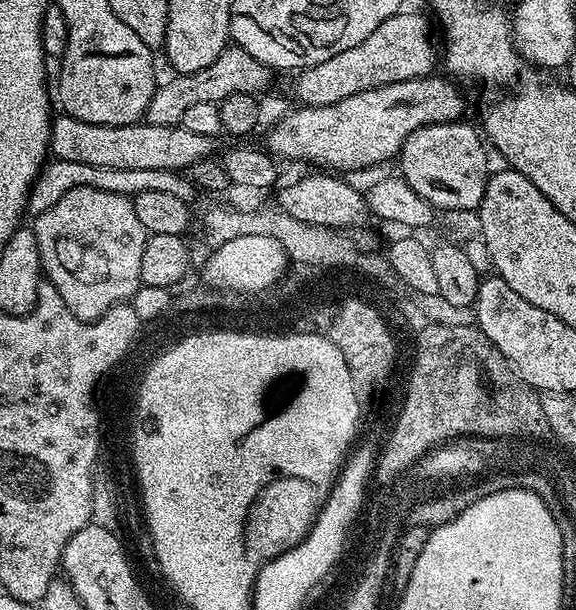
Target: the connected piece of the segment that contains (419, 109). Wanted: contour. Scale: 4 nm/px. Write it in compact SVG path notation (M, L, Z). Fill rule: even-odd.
M425 75L422 79L398 81L392 85L368 89L364 93L352 93L352 97L344 97L344 101L336 101L332 105L295 106L265 132L265 150L279 160L295 159L298 163L315 163L318 166L315 168L333 169L338 173L386 165L393 155L395 158L401 152L404 141L409 135L416 133L416 129L437 123L453 123L465 116L462 114L466 111L466 99L458 92L459 84L449 78L441 79L440 75Z

